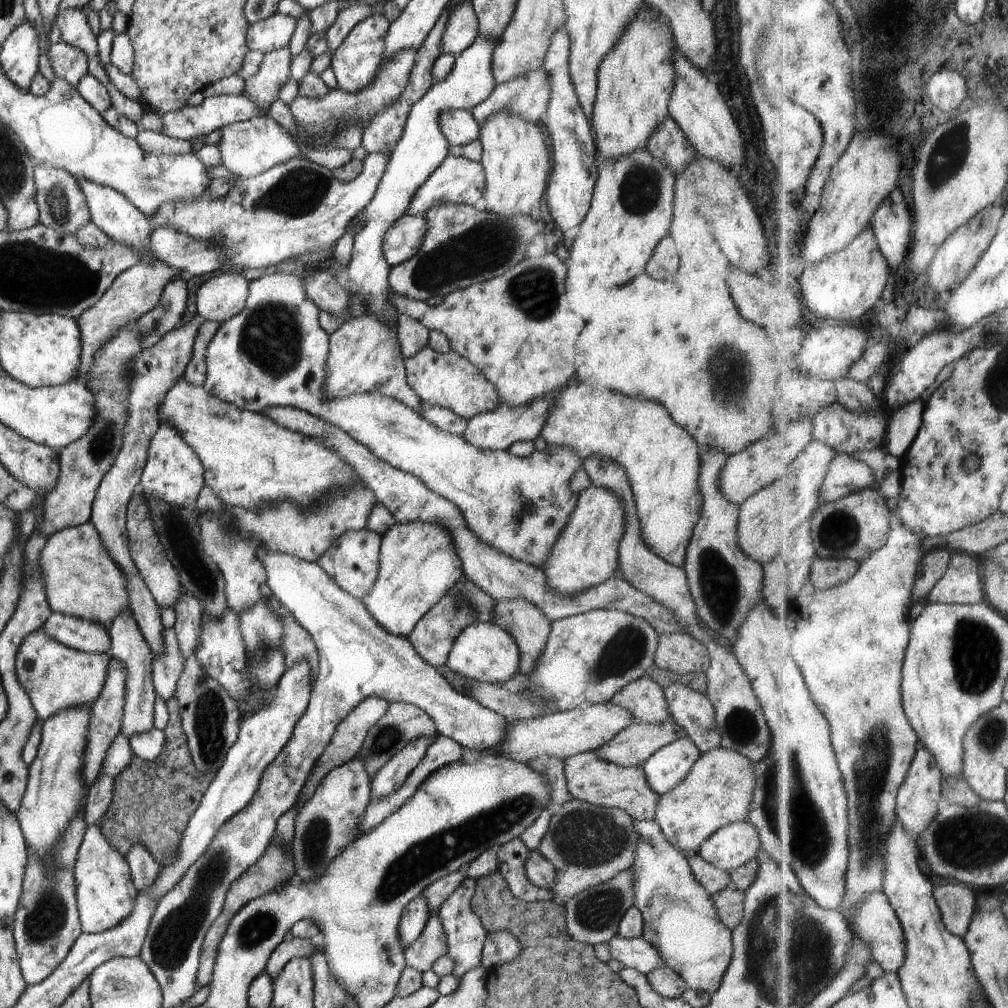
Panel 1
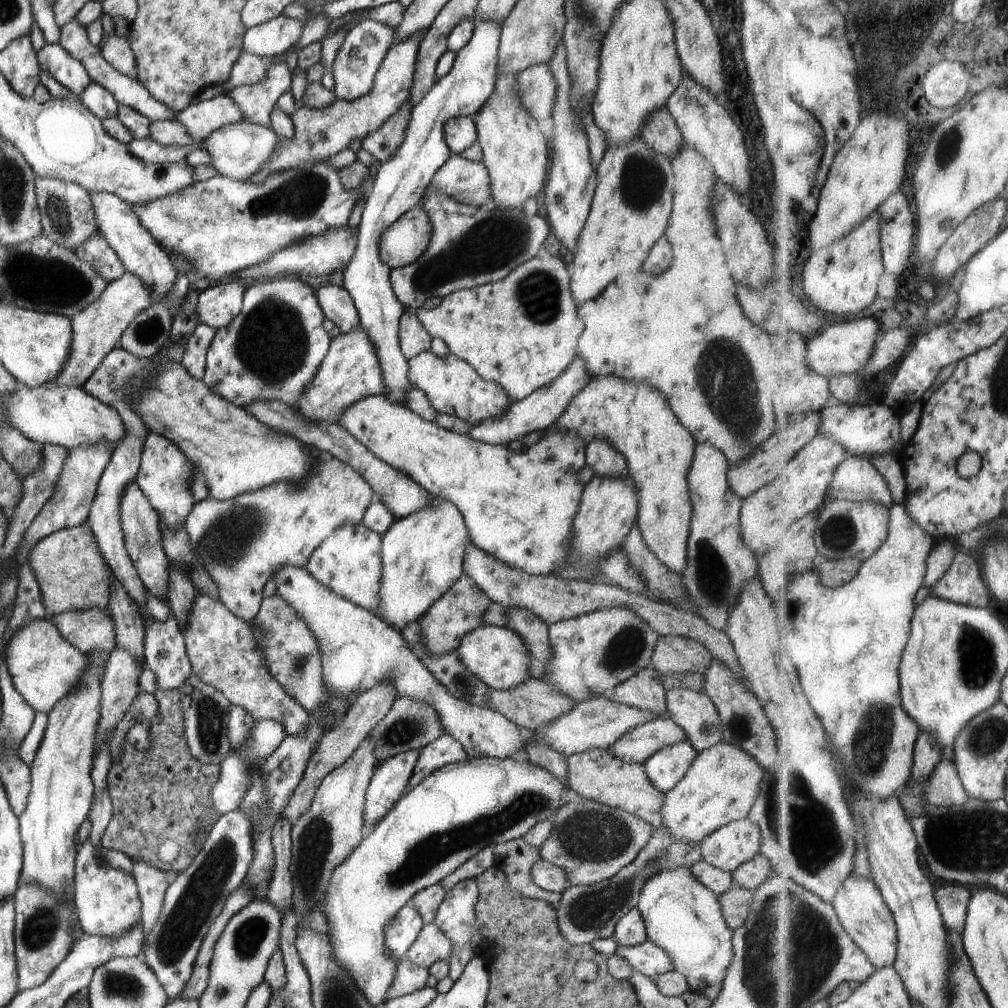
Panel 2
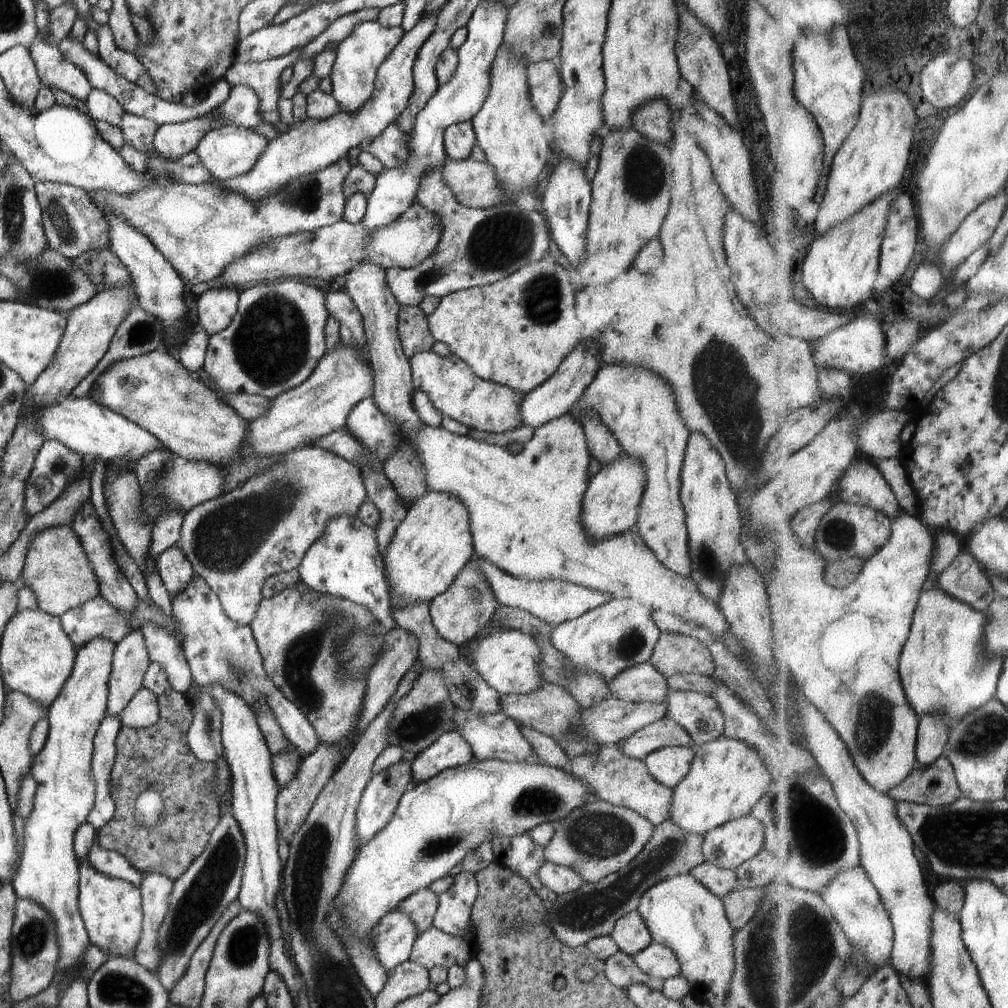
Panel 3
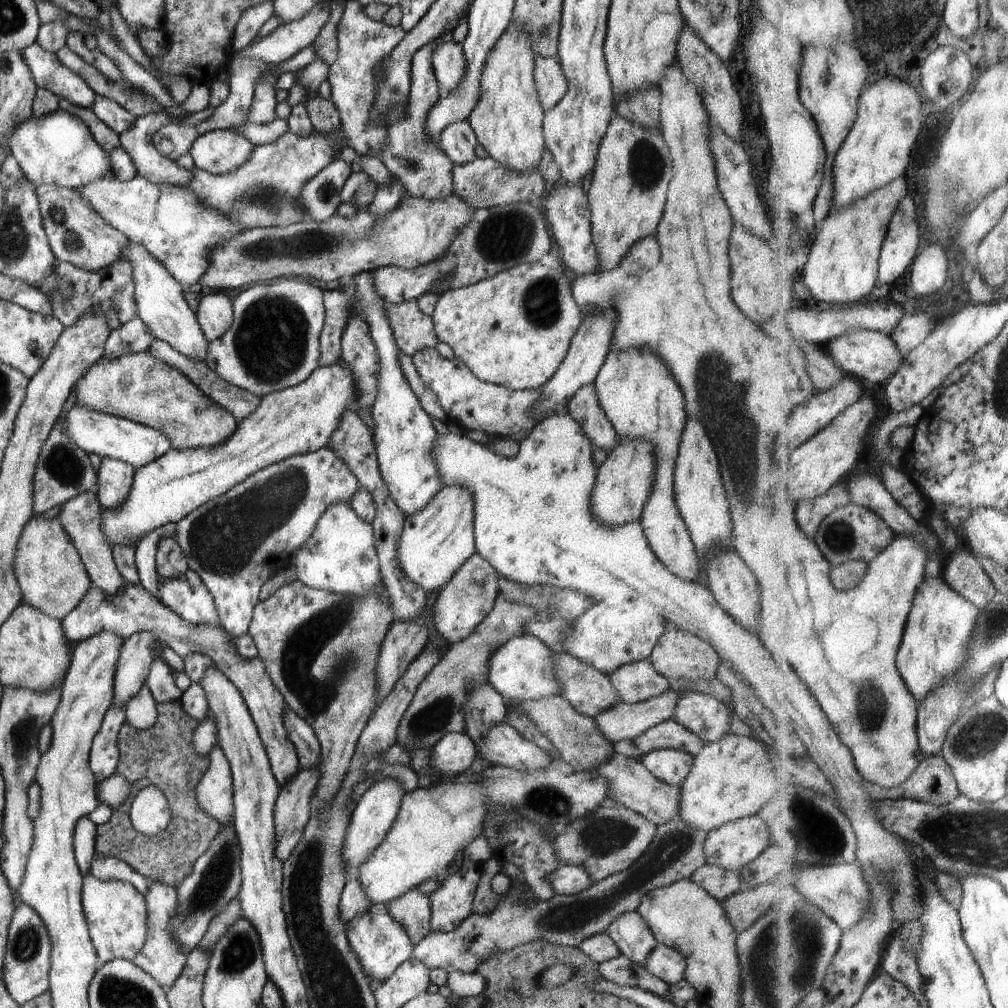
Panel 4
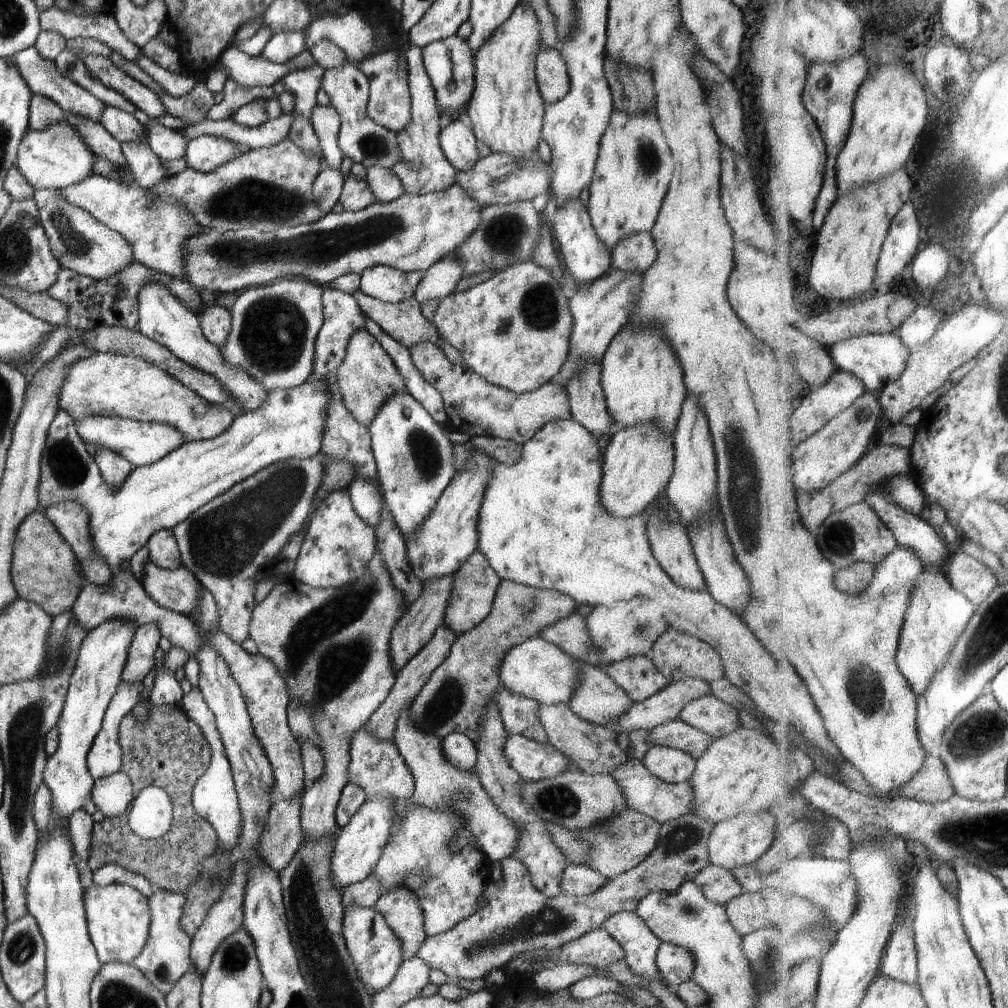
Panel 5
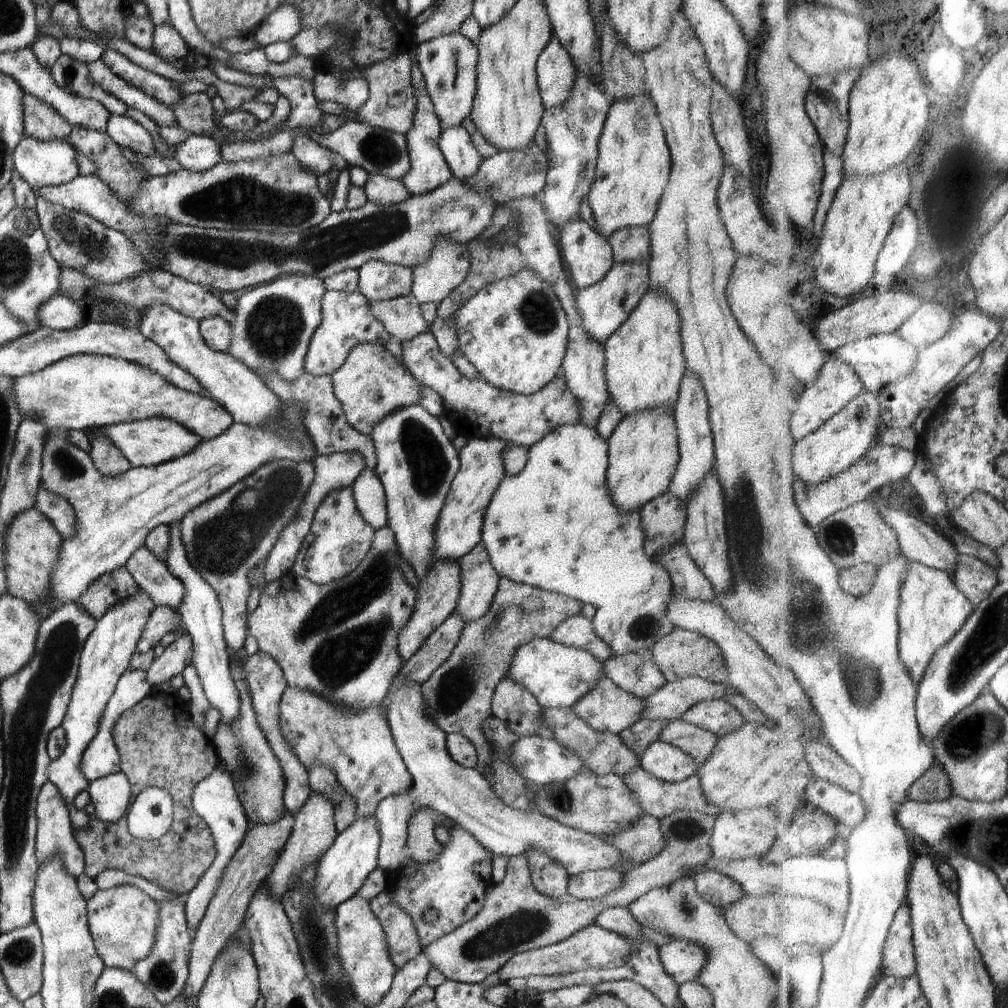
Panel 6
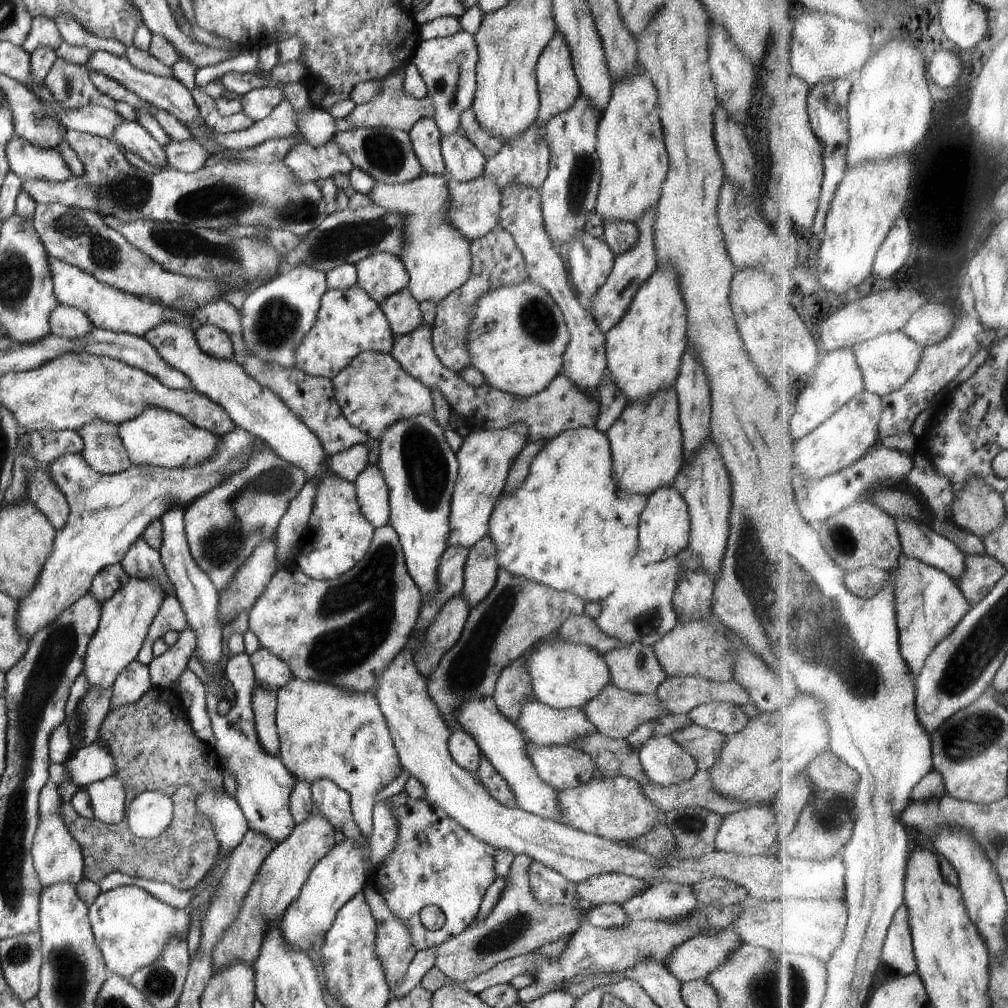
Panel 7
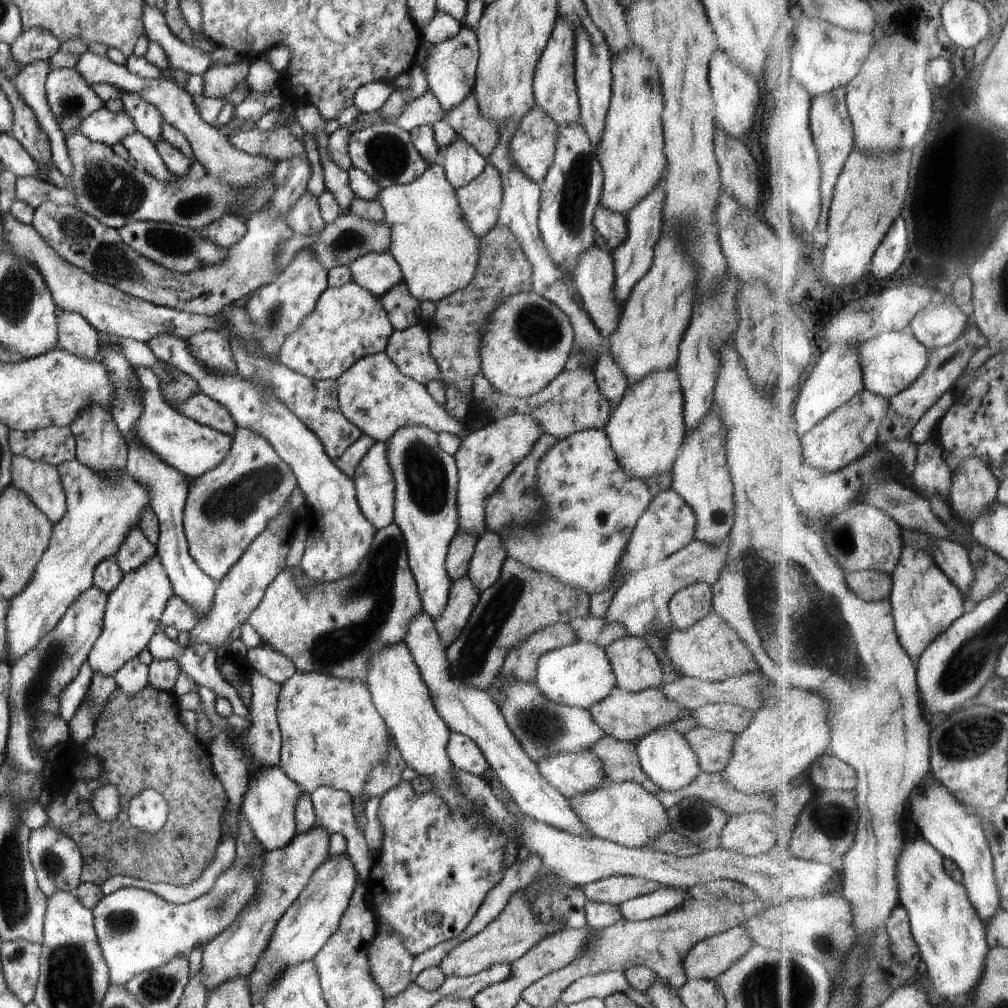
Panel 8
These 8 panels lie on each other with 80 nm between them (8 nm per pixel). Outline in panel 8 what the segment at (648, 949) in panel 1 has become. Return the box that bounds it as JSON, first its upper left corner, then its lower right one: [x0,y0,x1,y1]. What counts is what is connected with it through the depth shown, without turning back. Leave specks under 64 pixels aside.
[683,927,756,979]

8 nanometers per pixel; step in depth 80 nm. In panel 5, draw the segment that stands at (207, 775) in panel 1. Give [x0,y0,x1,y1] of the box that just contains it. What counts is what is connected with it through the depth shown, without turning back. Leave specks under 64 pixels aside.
[88,703,218,895]

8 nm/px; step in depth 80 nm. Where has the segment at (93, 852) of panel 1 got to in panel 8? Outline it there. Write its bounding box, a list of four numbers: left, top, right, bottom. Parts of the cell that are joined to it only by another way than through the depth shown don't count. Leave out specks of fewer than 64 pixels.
[91,807,266,986]

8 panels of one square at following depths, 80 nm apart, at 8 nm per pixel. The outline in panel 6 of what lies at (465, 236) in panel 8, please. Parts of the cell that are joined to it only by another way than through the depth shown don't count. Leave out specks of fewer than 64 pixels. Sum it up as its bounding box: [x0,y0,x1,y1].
[363,175,471,305]

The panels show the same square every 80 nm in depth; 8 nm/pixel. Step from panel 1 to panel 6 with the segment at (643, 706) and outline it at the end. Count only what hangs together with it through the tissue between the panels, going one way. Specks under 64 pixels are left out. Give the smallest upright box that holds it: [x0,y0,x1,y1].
[602,649,667,699]

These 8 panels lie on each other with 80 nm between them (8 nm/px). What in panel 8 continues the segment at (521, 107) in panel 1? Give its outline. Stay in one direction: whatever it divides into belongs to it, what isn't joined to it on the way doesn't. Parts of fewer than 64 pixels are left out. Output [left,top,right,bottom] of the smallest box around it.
[533,16,579,126]

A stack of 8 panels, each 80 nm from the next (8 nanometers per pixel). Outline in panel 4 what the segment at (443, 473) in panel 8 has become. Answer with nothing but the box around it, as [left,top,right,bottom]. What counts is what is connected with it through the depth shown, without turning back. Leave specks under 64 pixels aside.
[354,272,443,518]

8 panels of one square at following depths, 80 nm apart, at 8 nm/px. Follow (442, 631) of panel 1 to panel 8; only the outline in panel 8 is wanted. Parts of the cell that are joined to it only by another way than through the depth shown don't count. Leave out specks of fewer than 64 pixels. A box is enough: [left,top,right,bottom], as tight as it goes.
[467,531,507,592]

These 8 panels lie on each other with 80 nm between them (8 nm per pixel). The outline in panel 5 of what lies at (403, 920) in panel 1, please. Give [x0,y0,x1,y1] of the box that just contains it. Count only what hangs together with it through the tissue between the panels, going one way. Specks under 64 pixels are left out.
[342,906,404,994]

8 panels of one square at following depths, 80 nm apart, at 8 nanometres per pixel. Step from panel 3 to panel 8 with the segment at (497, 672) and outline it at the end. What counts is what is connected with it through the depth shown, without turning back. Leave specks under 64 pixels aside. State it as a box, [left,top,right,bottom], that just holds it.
[535,641,617,710]

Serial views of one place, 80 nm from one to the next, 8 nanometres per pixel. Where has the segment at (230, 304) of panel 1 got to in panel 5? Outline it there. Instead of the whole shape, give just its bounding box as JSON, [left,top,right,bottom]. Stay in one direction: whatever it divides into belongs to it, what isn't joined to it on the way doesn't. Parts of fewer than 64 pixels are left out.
[198,300,231,346]

